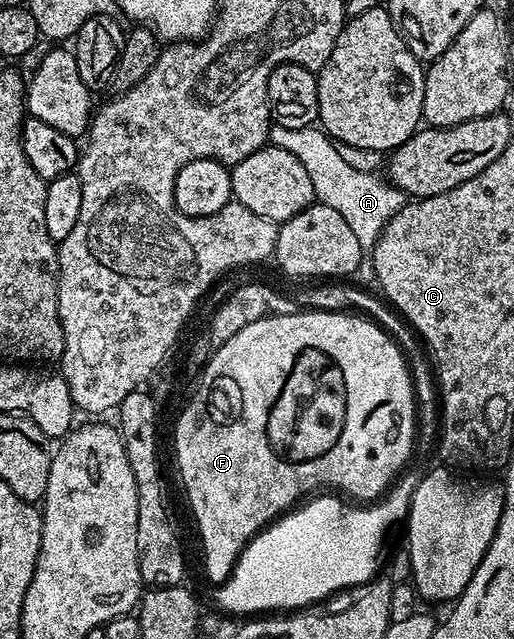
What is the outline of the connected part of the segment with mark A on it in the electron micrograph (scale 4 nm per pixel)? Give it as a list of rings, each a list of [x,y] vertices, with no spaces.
[[[272,123],[270,131],[270,143],[274,147],[281,150],[289,150],[289,154],[293,154],[293,158],[297,158],[297,162],[301,162],[301,166],[305,166],[305,171],[309,174],[309,182],[313,182],[313,194],[318,203],[329,206],[329,210],[337,211],[341,218],[349,225],[349,230],[357,237],[357,242],[365,250],[374,248],[377,238],[380,236],[381,230],[387,224],[389,218],[403,208],[405,197],[399,188],[393,187],[382,177],[377,178],[373,174],[369,174],[359,168],[353,168],[352,164],[341,154],[340,145],[332,140],[322,127],[312,126],[309,128],[298,128],[297,130],[289,130],[289,126],[281,126]]]

